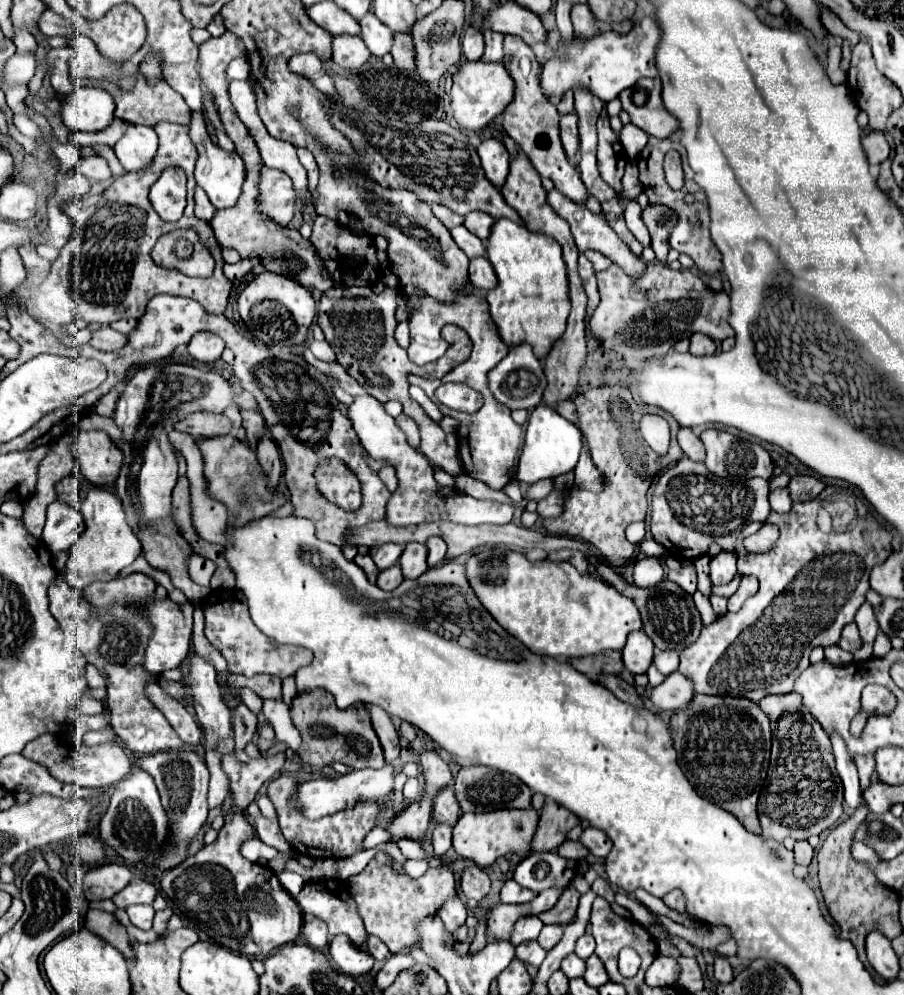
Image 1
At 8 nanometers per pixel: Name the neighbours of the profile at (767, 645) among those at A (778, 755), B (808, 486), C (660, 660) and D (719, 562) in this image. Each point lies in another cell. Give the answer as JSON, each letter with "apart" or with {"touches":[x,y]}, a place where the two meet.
{"A":{"touches":[774,693]},"B":{"touches":[804,501]},"C":{"touches":[679,660]},"D":{"touches":[736,562]}}

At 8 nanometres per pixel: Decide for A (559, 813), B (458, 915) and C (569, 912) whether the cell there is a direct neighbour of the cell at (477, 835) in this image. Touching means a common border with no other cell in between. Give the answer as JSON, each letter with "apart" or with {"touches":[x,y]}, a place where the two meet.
{"A":{"touches":[535,831]},"B":"apart","C":"apart"}

